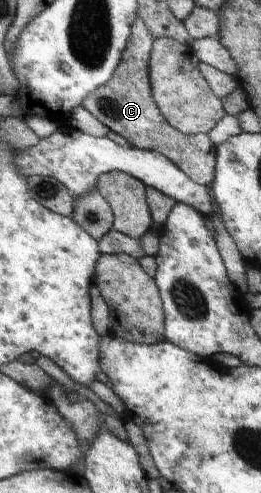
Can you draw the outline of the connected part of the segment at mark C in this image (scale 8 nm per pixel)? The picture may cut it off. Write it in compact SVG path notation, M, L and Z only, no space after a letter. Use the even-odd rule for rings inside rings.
M136 17L132 24L132 33L122 54L121 62L115 72L103 86L94 90L81 101L81 106L88 110L101 124L123 136L131 147L148 149L163 154L177 165L193 182L209 186L214 177L216 148L212 140L203 133L186 135L173 128L161 114L155 104L148 68L154 38L145 23Z

